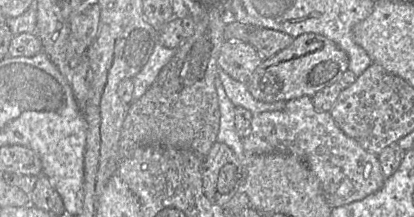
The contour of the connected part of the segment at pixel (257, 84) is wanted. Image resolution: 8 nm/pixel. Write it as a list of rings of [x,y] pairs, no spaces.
[[[304,33],[274,56],[263,59],[248,80],[252,96],[265,103],[289,101],[302,96],[312,96],[323,88],[337,83],[348,70],[349,57],[335,42],[323,35]]]

